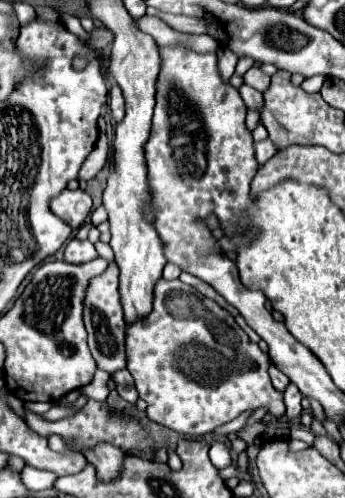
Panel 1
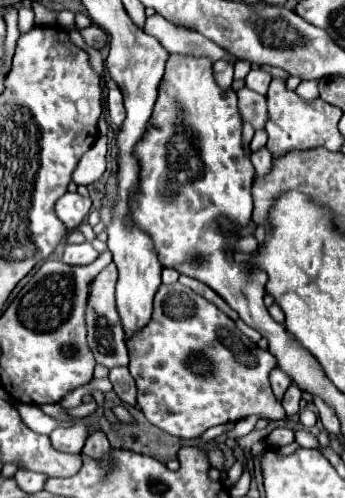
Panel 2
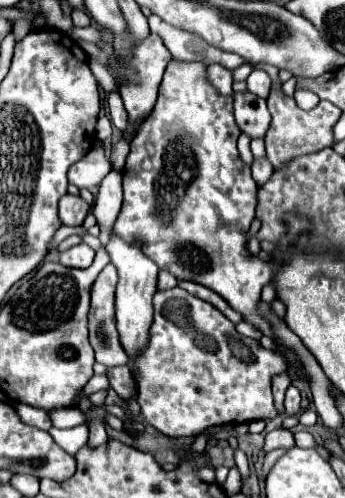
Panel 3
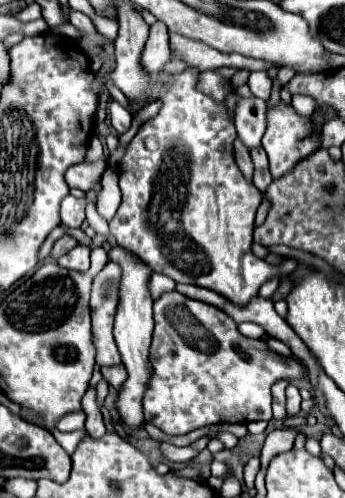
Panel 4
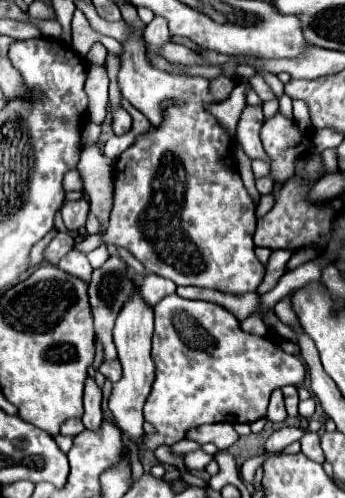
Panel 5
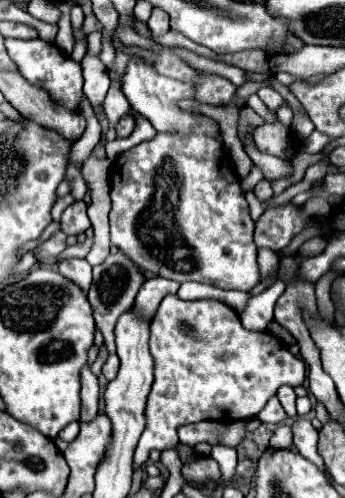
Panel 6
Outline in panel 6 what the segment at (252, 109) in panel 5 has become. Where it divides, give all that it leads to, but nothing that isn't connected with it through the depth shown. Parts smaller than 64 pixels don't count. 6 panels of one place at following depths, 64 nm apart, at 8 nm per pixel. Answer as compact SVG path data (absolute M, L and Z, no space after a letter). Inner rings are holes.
M252 130L246 134L246 140L244 140L244 150L246 154L250 156L250 160L262 168L264 172L264 178L268 180L276 180L276 178L288 178L292 174L292 164L286 162L286 160L280 160L272 154L266 154L266 152L260 152L252 140Z

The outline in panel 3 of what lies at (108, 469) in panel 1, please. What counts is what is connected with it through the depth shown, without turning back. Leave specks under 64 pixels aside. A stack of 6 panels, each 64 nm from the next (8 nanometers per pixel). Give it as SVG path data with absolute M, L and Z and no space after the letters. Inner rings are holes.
M94 418L92 424L90 424L90 438L88 438L88 446L90 448L96 448L96 446L102 446L106 444L108 438L106 438L106 430L104 430L104 424L100 418Z

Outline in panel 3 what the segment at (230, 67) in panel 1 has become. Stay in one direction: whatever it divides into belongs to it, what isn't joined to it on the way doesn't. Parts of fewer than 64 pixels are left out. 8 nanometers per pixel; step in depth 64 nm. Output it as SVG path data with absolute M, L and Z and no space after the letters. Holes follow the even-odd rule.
M212 64L207 68L207 76L210 83L222 95L232 95L233 76L232 71L219 64Z

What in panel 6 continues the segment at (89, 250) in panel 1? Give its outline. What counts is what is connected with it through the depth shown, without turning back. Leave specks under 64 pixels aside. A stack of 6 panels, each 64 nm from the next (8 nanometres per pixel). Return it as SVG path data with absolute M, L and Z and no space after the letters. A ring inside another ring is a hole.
M68 258L58 264L58 270L62 276L68 276L68 280L80 284L80 288L88 290L92 282L92 266L84 258Z

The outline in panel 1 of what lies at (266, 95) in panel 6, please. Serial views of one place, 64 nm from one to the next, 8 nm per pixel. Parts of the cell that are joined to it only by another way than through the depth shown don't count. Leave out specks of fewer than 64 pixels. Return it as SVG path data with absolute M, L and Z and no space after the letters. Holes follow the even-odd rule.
M252 66L246 74L244 74L244 82L260 92L264 92L268 86L270 86L270 76L264 74L258 66Z

